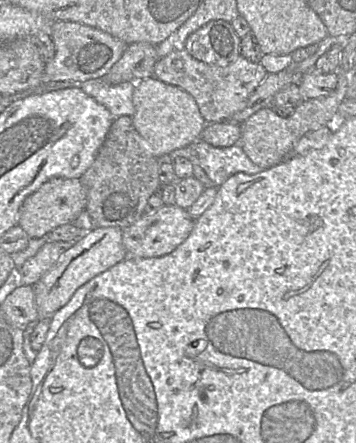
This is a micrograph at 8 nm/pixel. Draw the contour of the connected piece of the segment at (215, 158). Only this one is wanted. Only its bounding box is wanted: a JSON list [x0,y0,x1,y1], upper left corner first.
[167,140,266,187]

